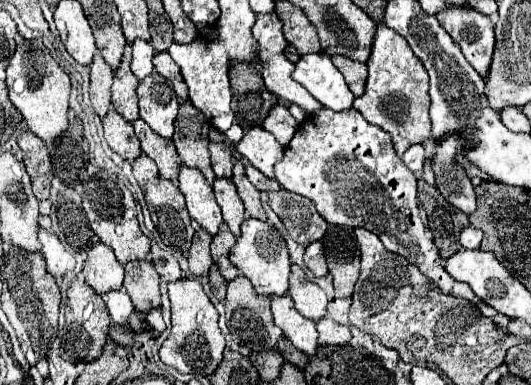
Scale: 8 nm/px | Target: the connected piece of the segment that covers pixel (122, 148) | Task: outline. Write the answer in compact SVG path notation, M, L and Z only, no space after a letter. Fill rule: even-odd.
M114 108L108 110L108 114L102 118L102 124L108 146L128 162L134 162L134 158L140 156L142 150L132 124L128 124L128 120L124 120Z

